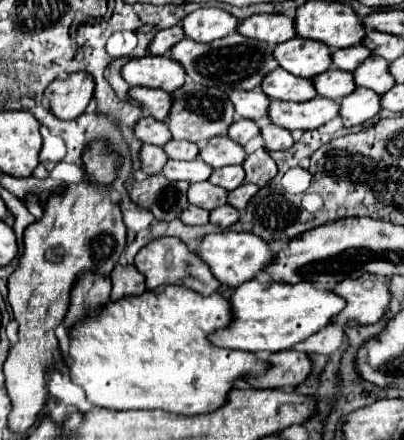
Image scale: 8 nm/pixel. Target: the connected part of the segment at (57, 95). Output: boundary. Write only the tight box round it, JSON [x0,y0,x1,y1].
[45,72,95,120]

